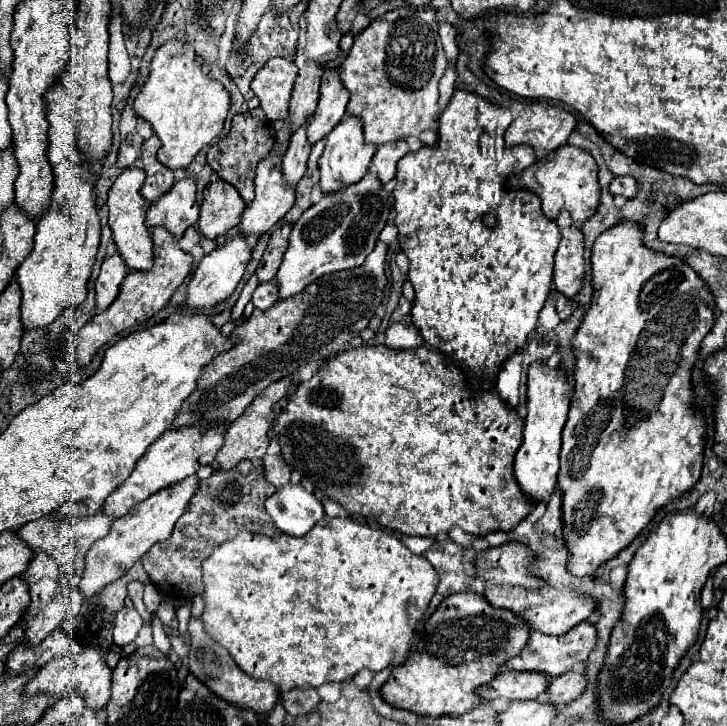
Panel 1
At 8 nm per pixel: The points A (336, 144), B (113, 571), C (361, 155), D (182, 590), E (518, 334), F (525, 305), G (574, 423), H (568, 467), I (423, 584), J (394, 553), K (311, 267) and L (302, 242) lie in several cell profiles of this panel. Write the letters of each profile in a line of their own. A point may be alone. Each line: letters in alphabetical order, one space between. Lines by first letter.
A C
B
D
E F
G H
I J
K L

